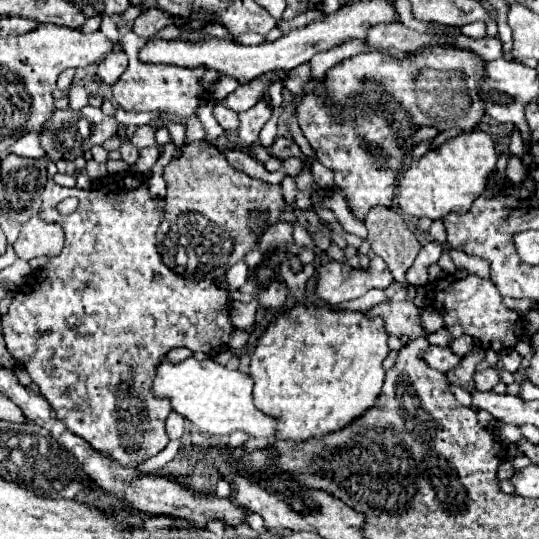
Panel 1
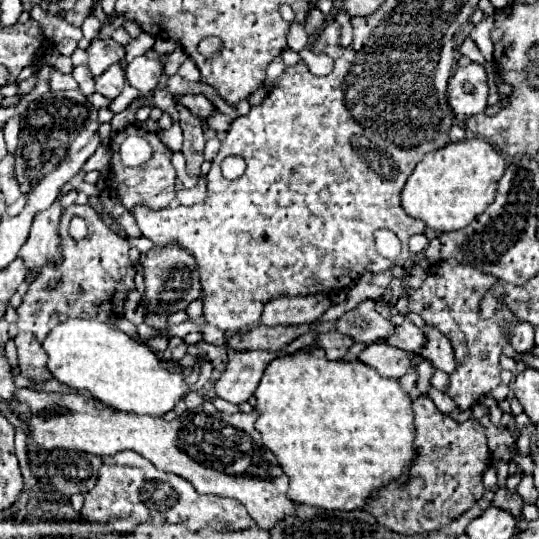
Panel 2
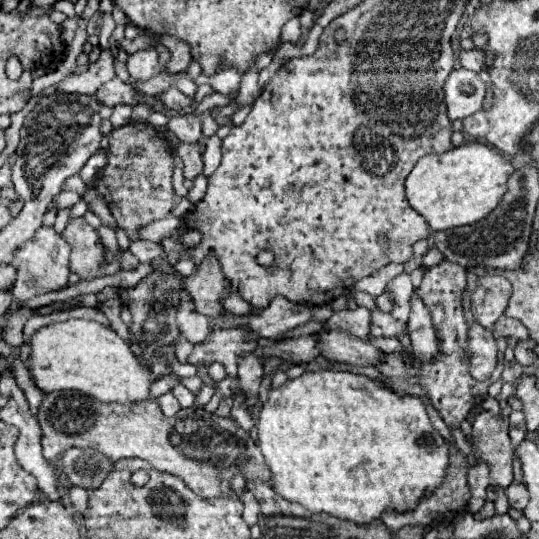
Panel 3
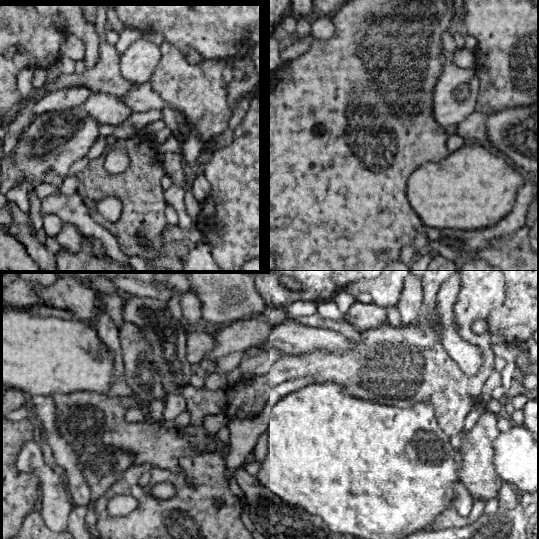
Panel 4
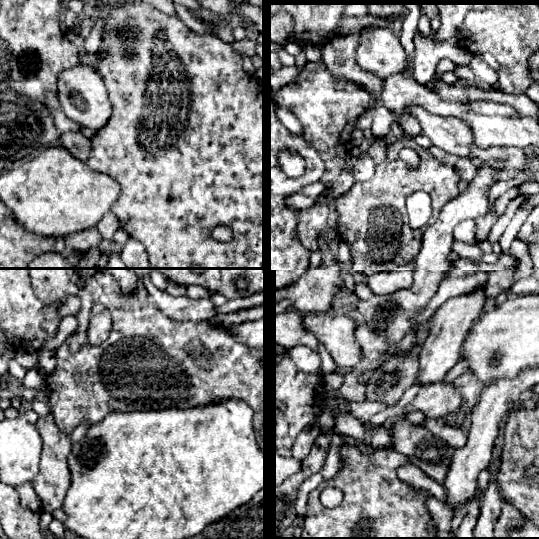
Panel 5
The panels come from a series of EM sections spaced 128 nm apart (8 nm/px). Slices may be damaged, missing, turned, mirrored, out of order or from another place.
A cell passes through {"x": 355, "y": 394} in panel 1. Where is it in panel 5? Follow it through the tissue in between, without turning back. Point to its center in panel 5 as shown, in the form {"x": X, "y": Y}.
{"x": 150, "y": 478}

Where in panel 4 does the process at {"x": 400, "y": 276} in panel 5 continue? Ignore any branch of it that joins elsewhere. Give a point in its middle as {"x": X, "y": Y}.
{"x": 72, "y": 209}

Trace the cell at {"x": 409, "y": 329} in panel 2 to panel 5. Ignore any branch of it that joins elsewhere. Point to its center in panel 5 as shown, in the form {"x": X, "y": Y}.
{"x": 181, "y": 309}

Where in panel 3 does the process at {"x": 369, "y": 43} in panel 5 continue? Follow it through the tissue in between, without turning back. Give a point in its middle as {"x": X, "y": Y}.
{"x": 144, "y": 64}

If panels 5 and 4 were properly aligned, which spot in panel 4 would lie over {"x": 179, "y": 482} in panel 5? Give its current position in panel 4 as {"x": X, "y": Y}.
{"x": 349, "y": 483}

